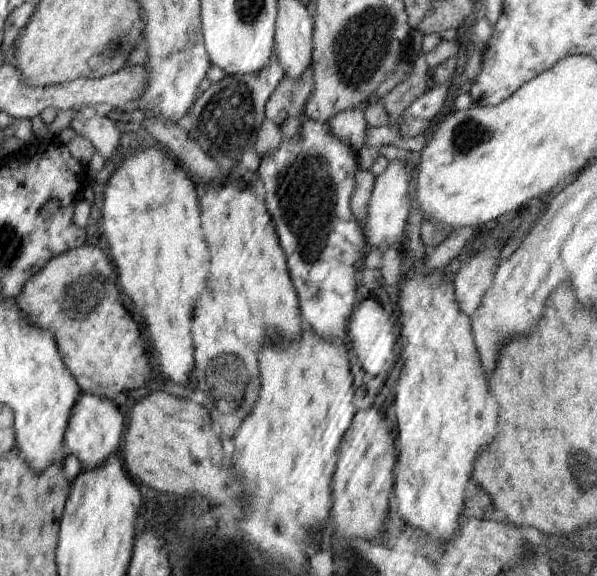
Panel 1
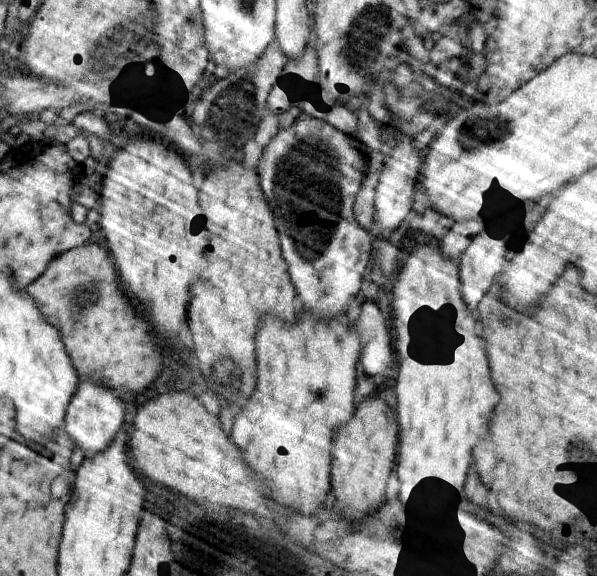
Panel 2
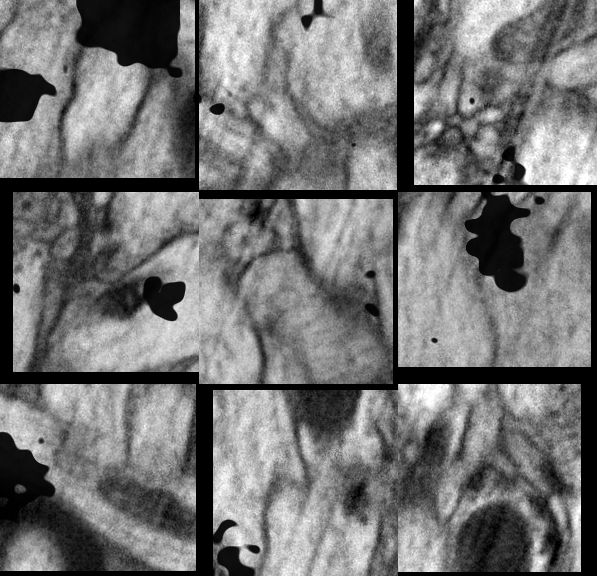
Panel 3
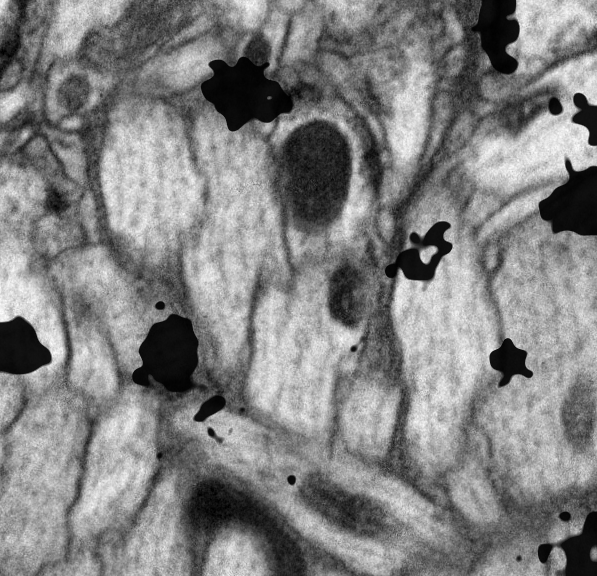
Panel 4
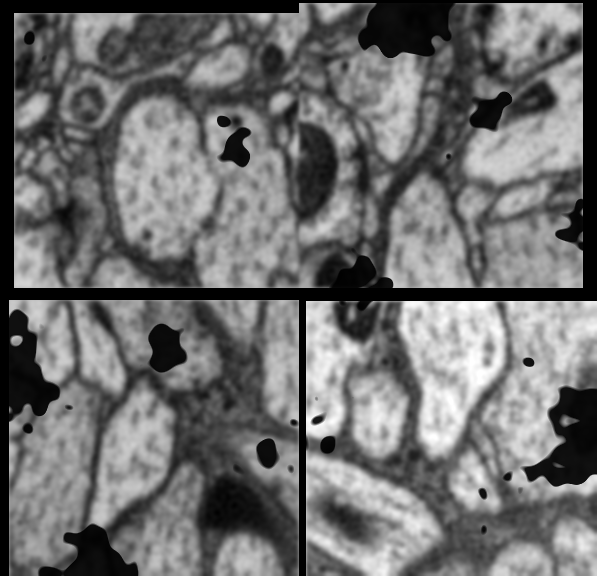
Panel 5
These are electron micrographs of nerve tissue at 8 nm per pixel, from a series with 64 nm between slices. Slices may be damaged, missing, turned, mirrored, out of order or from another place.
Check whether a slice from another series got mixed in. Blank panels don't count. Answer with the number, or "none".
none

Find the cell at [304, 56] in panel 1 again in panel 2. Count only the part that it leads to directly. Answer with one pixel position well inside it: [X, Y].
[292, 31]

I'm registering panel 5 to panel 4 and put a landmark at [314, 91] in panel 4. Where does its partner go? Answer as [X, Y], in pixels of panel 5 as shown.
[299, 94]

